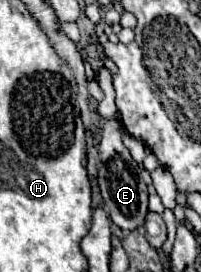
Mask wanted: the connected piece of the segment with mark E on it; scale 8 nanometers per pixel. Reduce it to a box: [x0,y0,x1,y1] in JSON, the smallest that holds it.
[85,42,147,232]

